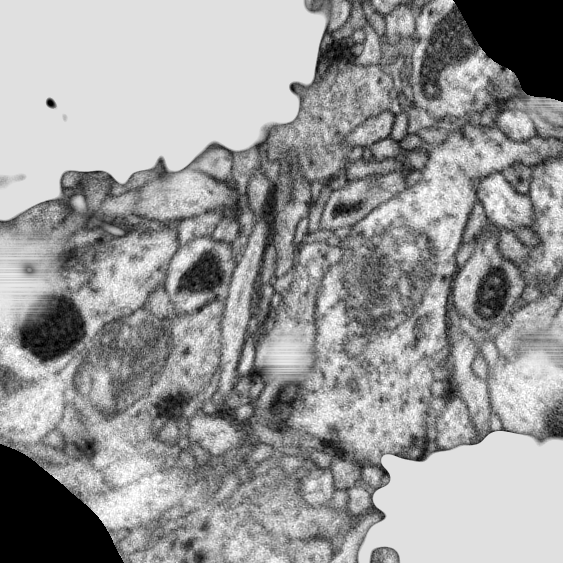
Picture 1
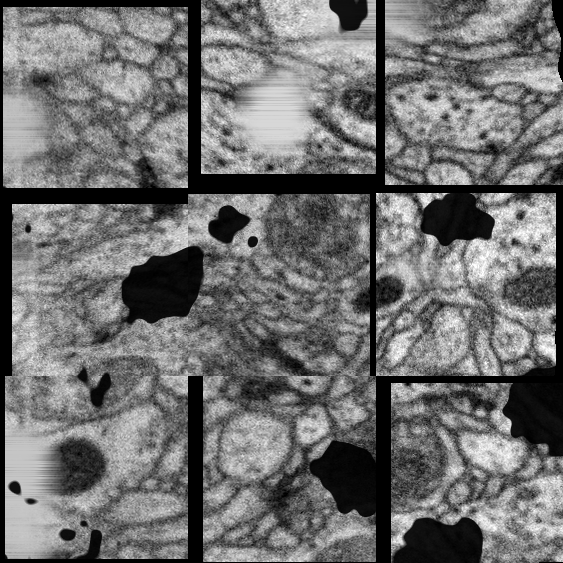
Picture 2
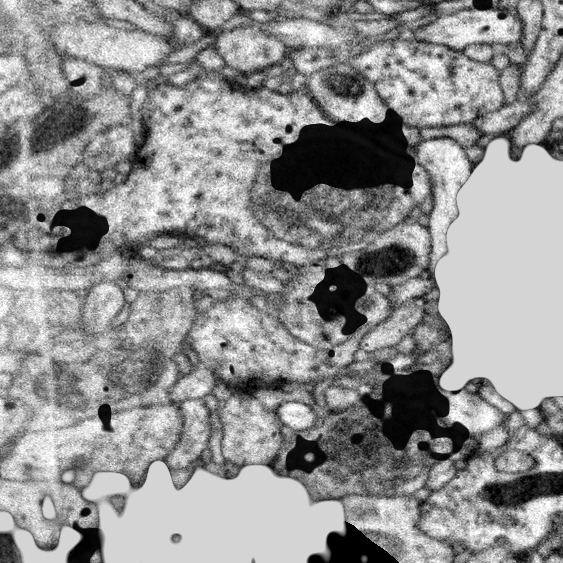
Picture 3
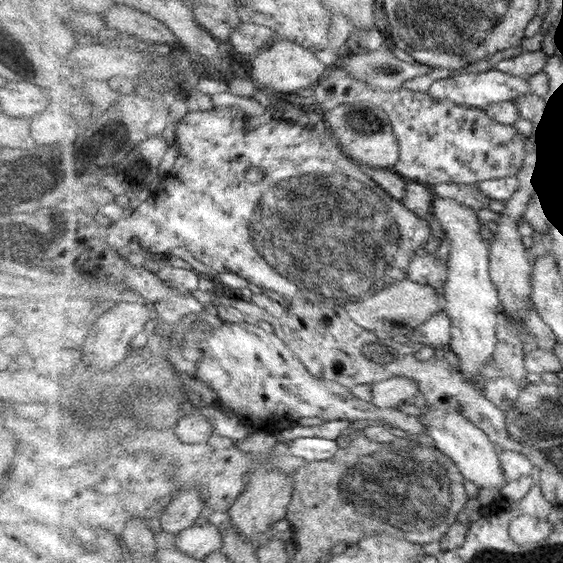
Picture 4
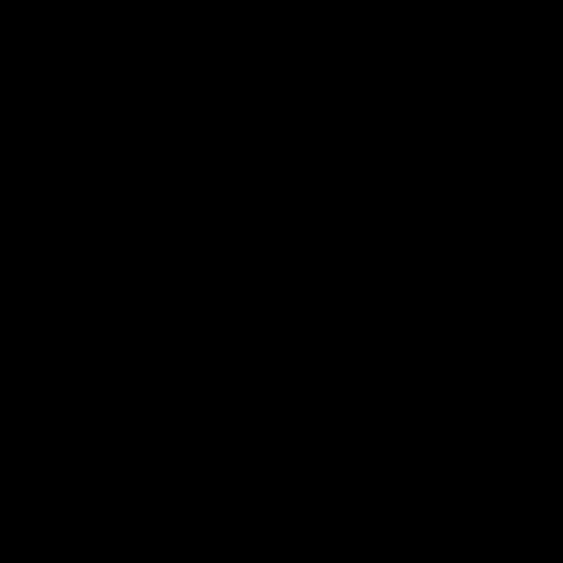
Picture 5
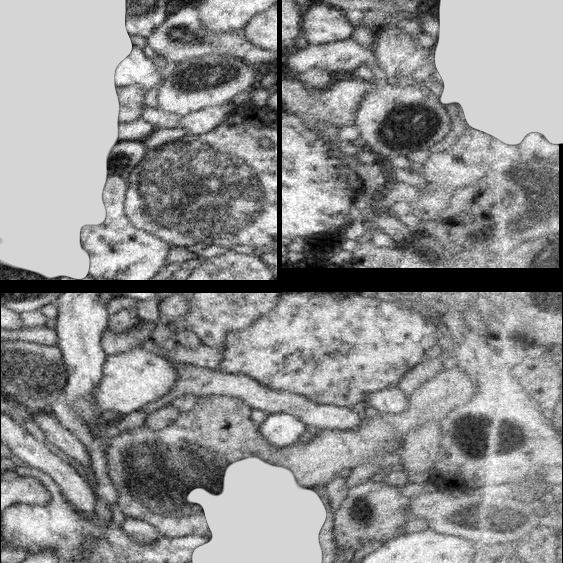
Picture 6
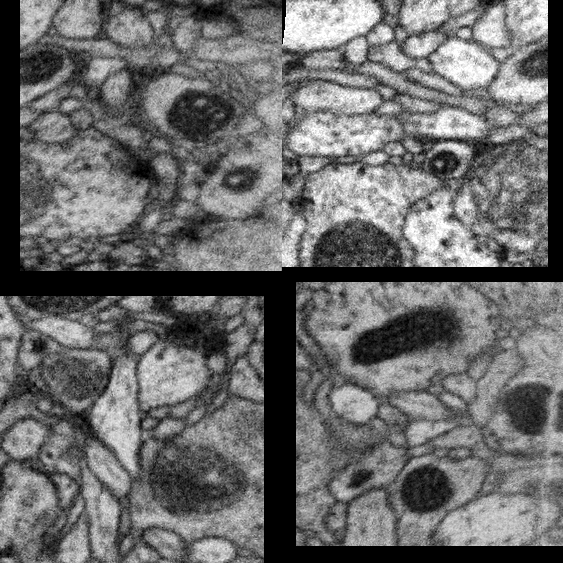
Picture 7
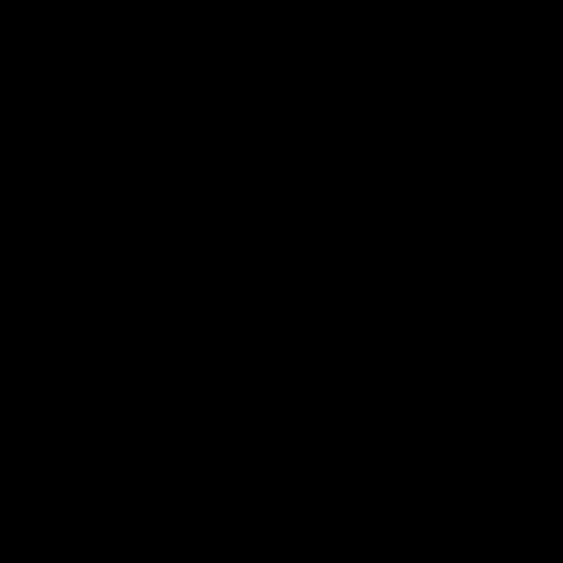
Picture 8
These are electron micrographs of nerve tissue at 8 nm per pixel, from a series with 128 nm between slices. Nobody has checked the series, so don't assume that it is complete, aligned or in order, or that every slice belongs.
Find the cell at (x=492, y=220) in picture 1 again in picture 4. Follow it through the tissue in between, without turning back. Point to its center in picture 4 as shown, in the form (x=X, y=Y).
(x=470, y=301)

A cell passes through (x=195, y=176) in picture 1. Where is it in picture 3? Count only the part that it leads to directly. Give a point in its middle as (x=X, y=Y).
(x=252, y=437)

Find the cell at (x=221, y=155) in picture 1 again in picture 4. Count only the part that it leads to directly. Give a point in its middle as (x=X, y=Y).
(x=313, y=449)

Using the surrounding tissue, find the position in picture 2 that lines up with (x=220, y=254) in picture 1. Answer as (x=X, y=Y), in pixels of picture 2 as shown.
(x=219, y=368)

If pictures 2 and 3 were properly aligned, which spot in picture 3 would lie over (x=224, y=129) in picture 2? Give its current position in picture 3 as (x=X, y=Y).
(x=221, y=115)

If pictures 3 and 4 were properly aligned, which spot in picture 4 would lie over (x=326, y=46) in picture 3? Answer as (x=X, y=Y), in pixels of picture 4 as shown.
(x=362, y=85)

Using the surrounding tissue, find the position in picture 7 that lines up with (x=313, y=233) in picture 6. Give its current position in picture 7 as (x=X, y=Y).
(x=110, y=232)

